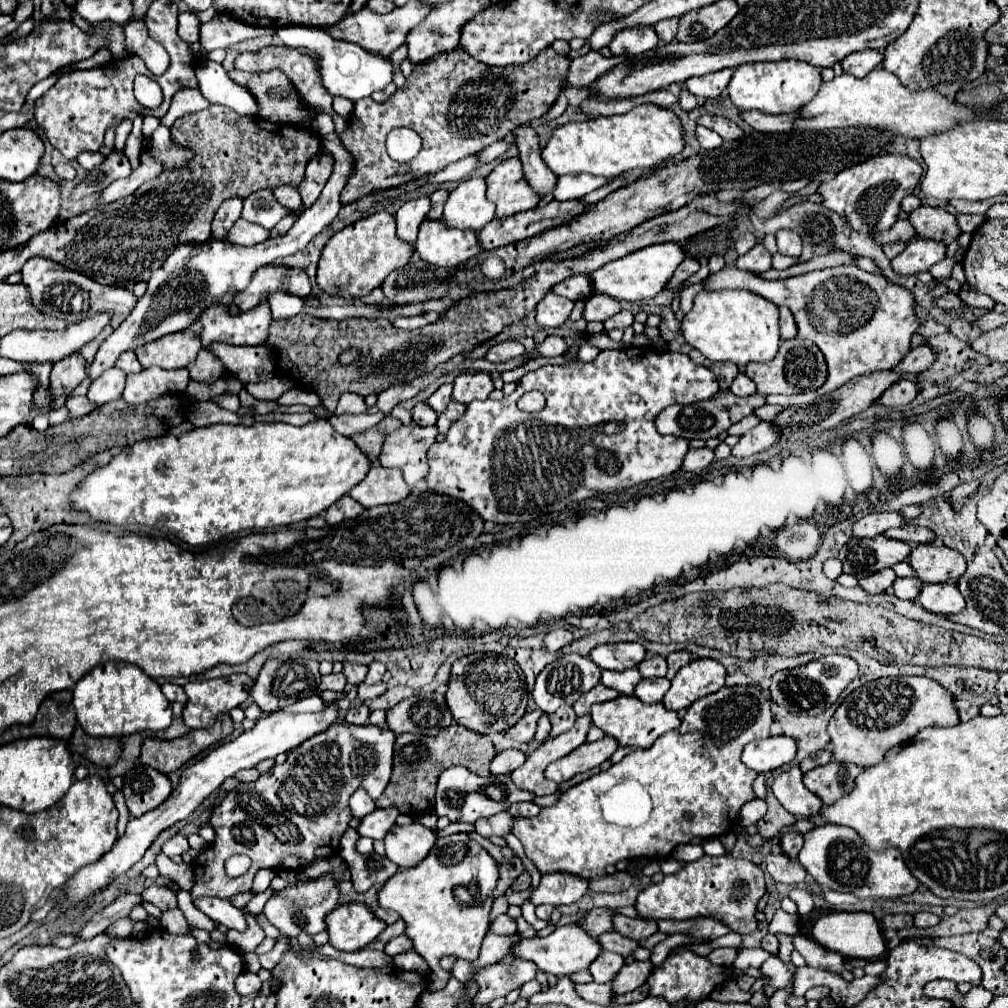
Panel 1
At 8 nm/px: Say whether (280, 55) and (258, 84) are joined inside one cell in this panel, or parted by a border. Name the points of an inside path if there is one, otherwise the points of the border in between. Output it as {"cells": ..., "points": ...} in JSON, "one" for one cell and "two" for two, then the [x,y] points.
{"cells":"two","points":[[235,68],[255,74],[273,70],[283,71],[290,78],[291,84],[294,84],[294,87],[298,90],[299,98],[308,110]]}

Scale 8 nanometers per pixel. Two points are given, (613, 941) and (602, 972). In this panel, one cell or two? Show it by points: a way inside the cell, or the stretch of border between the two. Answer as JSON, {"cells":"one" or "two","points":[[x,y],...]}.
{"cells":"two","points":[[603,950],[620,954],[627,960]]}

